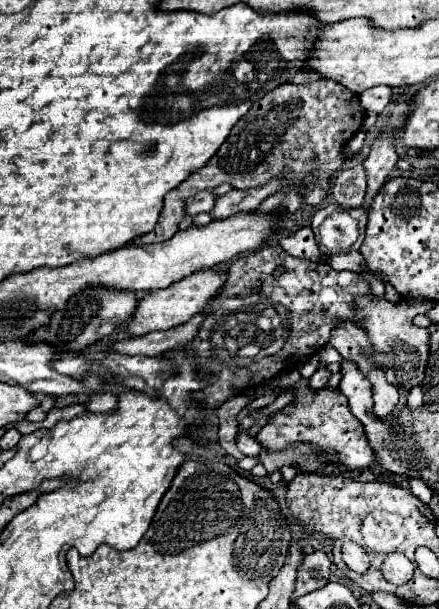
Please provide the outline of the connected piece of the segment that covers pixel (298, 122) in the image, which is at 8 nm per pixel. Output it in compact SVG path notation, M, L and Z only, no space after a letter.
M316 80L312 84L284 84L262 96L248 116L244 116L230 132L228 140L220 146L220 150L212 156L212 160L192 172L176 190L170 190L164 198L164 210L160 214L160 220L156 228L140 238L136 238L132 244L152 244L152 242L164 242L174 236L178 230L178 222L184 218L184 202L188 196L216 188L224 182L232 184L238 190L254 188L260 184L266 184L272 176L280 174L282 170L288 170L284 186L298 184L304 174L318 172L318 182L314 182L304 192L306 204L320 204L324 196L328 194L328 178L334 176L336 170L342 168L340 160L340 148L350 140L350 136L338 136L340 132L358 132L362 126L366 112L360 106L358 94L350 92L342 84L336 84L334 80Z

